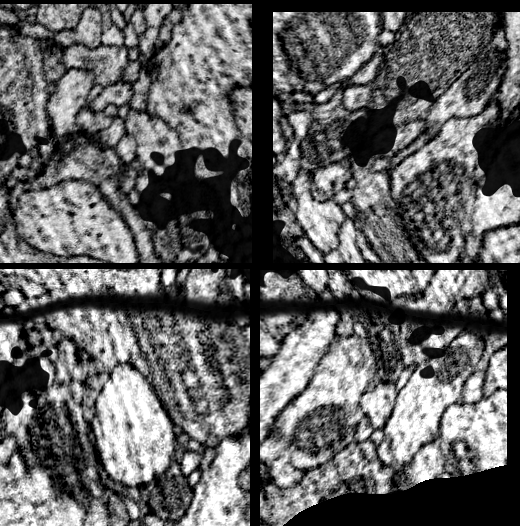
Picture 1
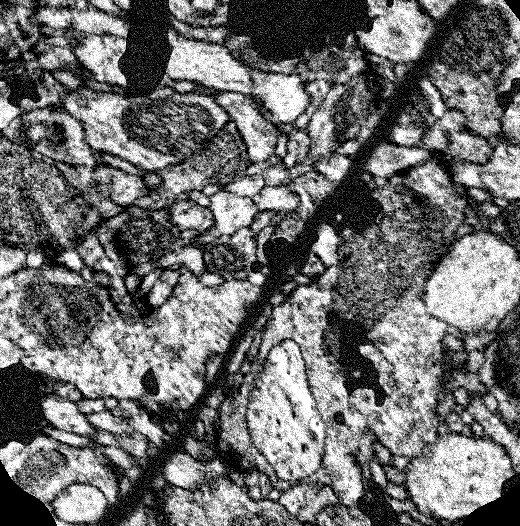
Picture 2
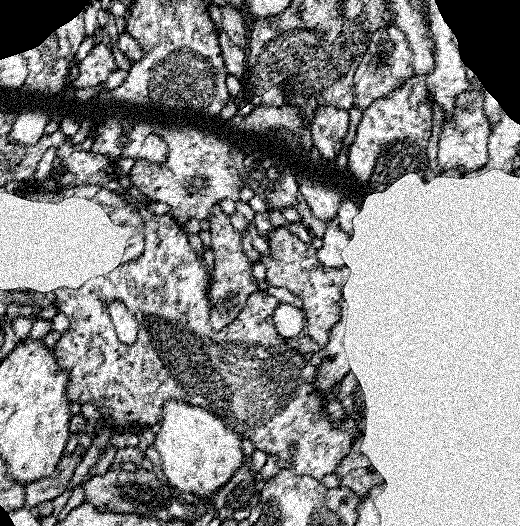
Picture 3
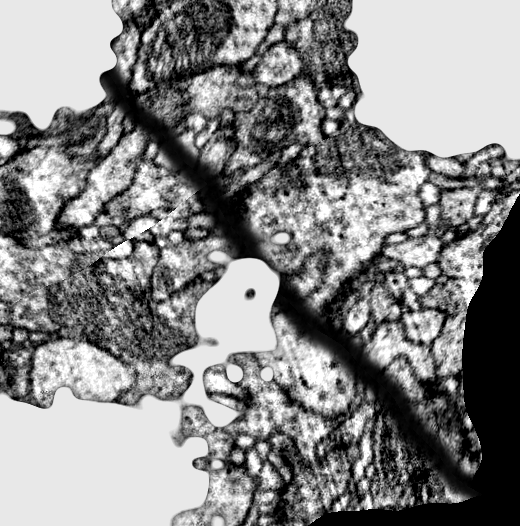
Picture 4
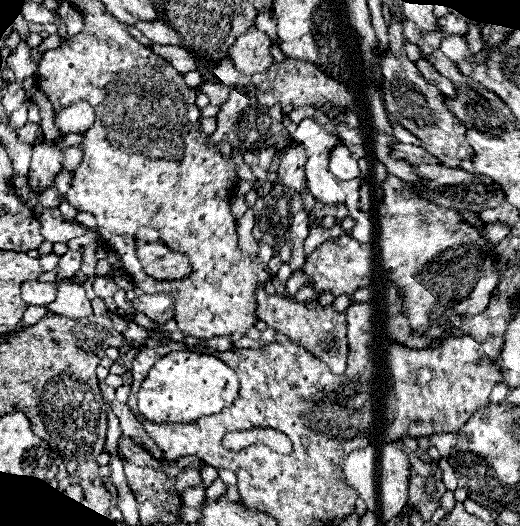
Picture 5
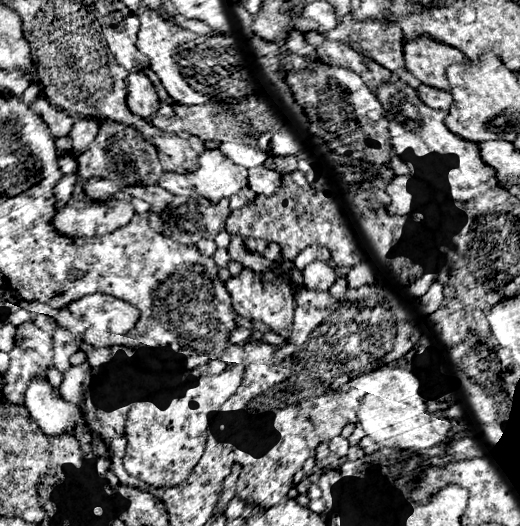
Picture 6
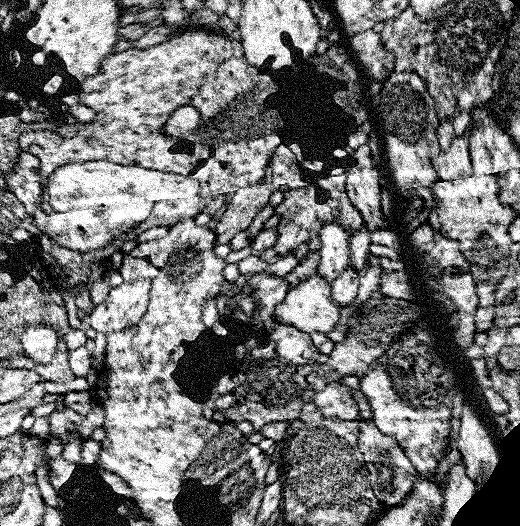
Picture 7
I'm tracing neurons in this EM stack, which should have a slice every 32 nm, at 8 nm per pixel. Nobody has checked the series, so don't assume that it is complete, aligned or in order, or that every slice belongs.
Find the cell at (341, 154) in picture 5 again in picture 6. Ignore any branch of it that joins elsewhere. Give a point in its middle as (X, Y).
(245, 156)

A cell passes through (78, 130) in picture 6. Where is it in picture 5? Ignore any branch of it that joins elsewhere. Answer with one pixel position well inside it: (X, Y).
(220, 94)

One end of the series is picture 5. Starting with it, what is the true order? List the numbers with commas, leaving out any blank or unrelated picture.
5, 4, 3, 7, 2, 1, 6

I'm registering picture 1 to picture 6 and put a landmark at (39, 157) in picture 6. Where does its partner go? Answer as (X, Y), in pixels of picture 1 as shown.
(332, 69)

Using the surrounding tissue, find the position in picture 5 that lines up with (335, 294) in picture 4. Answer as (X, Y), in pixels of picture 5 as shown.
(127, 269)

